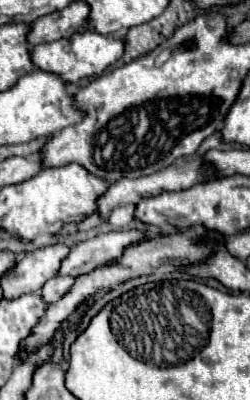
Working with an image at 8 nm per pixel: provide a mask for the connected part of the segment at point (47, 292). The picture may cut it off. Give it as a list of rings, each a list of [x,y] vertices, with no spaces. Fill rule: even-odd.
[[[53,277],[53,279],[49,279],[41,289],[43,301],[47,305],[55,303],[63,293],[67,293],[67,289],[73,285],[73,281],[75,281],[75,277]]]

